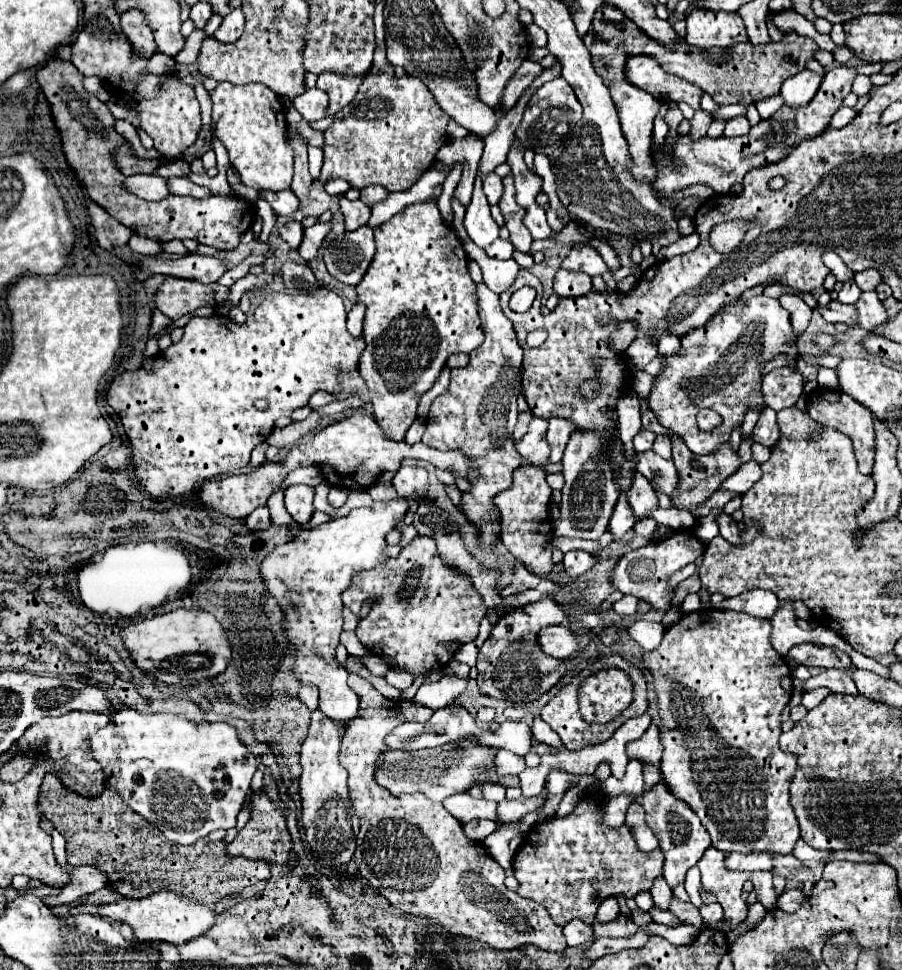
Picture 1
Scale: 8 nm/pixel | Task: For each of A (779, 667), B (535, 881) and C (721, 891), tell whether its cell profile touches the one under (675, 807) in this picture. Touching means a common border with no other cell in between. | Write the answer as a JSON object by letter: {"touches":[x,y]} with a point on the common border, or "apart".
{"A":{"touches":[692,810]},"B":{"touches":[663,859]},"C":{"touches":[703,854]}}

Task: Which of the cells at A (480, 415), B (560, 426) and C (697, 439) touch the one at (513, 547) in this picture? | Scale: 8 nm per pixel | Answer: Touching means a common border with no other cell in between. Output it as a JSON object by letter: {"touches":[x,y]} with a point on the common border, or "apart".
{"A":{"touches":[503,489]},"B":{"touches":[538,468]},"C":"apart"}

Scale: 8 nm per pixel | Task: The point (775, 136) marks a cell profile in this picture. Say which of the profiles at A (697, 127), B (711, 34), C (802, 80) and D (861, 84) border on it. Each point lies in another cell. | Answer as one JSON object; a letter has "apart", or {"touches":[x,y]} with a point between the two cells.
{"A":{"touches":[696,138]},"B":"apart","C":{"touches":[810,99]},"D":{"touches":[852,82]}}

